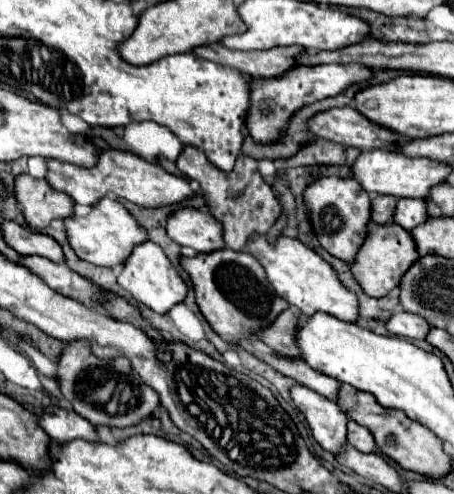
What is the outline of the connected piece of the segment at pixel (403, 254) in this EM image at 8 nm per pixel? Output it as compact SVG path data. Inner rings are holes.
M389 223L389 225L369 225L369 235L367 241L363 243L361 251L357 253L355 263L351 265L351 273L355 275L355 279L361 283L363 291L369 297L385 297L391 289L395 289L401 281L401 277L405 275L405 271L419 259L413 235L409 231L405 231L401 225L397 223Z

